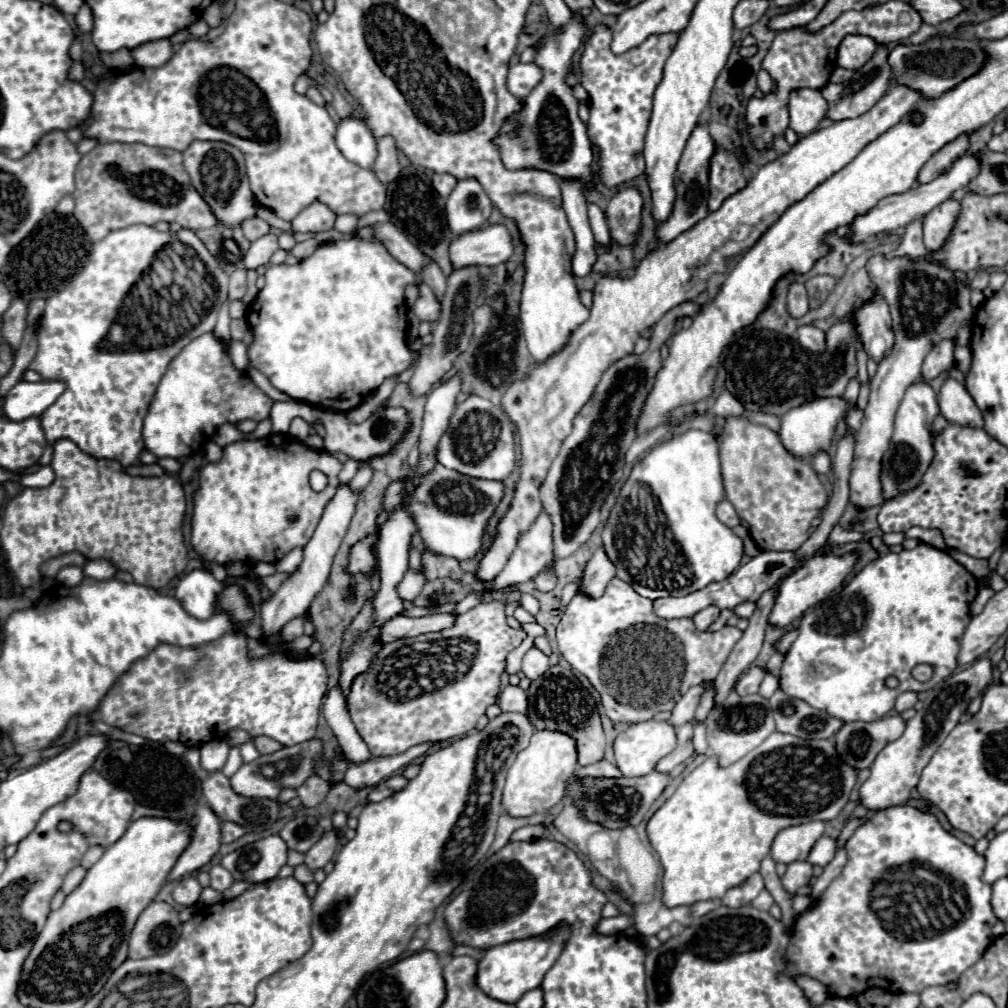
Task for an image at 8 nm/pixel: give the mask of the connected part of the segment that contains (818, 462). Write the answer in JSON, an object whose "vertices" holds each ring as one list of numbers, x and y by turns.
{"vertices":[[820,452,812,458,812,468,818,472,818,474,828,474,830,472,830,458,826,452]]}

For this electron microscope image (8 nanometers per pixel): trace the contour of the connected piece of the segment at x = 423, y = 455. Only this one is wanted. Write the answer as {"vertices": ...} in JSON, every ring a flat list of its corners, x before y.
{"vertices":[[452,378,446,384,436,386,430,394,428,394,428,402,426,402,426,410,424,410,424,424,422,424,422,434,420,434,420,464,418,468,414,468,410,472,410,476,414,474,424,474,428,470,434,468,436,458,436,444,440,440,440,436,444,434,444,428,448,428,448,420,456,408,456,396,460,392,460,378]]}

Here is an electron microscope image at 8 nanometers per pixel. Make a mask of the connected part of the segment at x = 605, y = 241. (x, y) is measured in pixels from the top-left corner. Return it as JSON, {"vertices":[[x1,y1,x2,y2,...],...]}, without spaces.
{"vertices":[[589,204,588,218,591,229,593,230,594,238,596,238,596,242,598,242,598,246,610,248,610,246,612,246,612,238,610,238,610,232,608,232,608,224,606,224,604,212,602,212,596,204]]}

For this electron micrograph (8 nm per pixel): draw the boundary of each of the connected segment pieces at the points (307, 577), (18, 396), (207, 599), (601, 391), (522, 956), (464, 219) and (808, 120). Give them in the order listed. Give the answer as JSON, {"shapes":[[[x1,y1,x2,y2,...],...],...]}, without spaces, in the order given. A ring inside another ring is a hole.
{"shapes":[[[340,486,336,496,328,502,324,514,322,514,322,520,312,536,312,540,304,546,304,562,302,566,290,574,290,578,280,586,280,590,266,602,262,602,260,606,260,616,262,616,262,640,270,640,270,638,276,638,282,628,294,620,294,618,300,618,300,616,306,616,308,612,308,606,310,602,314,600,314,596,322,590,322,586,326,584,328,580,328,574,330,574,330,566,332,566,332,558,334,554,338,552,340,548,340,542,348,530,348,524,350,524,350,518,354,514,354,506,356,506,356,494,350,492,348,486]],[[18,382,4,398,4,418,10,422,40,416,64,392,64,382]],[[192,570,180,578,176,598,190,616,206,620,216,612,212,604,216,604,216,592,220,592,220,588,222,582,218,582,208,570]],[[644,352,640,356,630,354,624,360,612,364,602,380,598,382,592,398,574,418,574,428,570,436,562,442,558,458,552,462,548,476,540,488,540,500,544,512,552,520,554,536,554,560,538,576,534,576,536,590,552,592,556,586,554,562,570,556,584,544,594,528,600,524,598,514,604,498,610,494,612,486,624,474,624,454,628,446,636,440,636,416,652,388,652,380,660,368,660,354]],[[560,928,560,932,552,932,552,936,544,936,544,940,514,940,486,950,484,958,478,962,478,974,476,974,478,986,482,988,484,994,488,994,494,1000,516,1004,528,990,540,986,544,974,560,956,566,938,568,938,566,928]],[[476,178,460,180,446,200,448,226,456,236,484,226,490,210,490,198]],[[812,88,792,90,792,102,788,102,790,128,800,136,806,136,816,130,826,110,828,110,828,102,820,96,818,90]]]}

